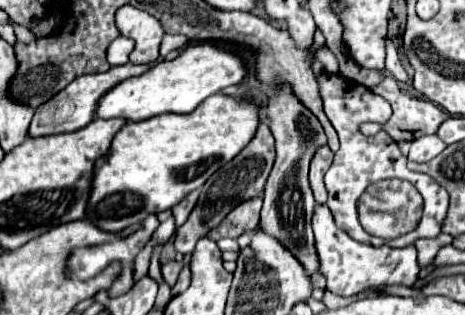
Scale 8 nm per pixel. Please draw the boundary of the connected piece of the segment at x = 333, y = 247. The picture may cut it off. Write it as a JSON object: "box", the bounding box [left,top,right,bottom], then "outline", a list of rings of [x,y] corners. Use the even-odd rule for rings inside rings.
{"box":[311,204,419,296],"outline":[[[317,204],[313,210],[311,228],[315,234],[315,252],[319,258],[319,272],[327,280],[327,290],[333,294],[353,296],[363,292],[367,286],[379,286],[379,284],[411,286],[417,280],[419,264],[417,264],[417,252],[413,246],[391,248],[387,244],[371,246],[371,244],[357,242],[347,232],[339,230],[333,224],[329,208],[323,204]]]}

